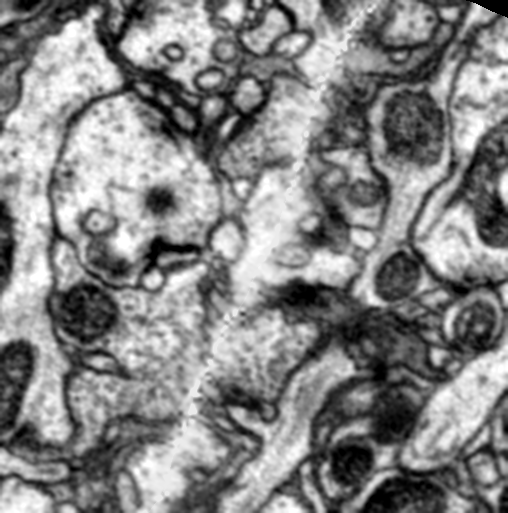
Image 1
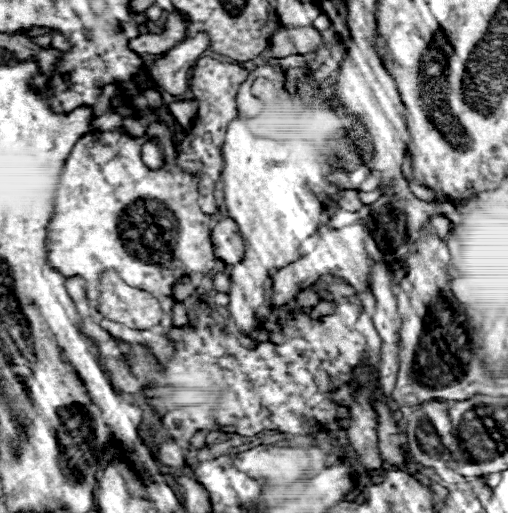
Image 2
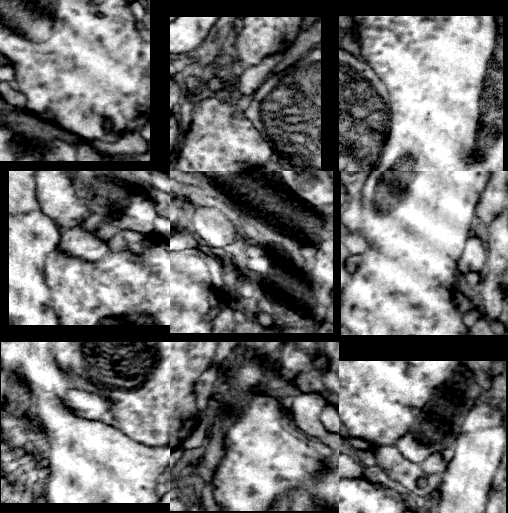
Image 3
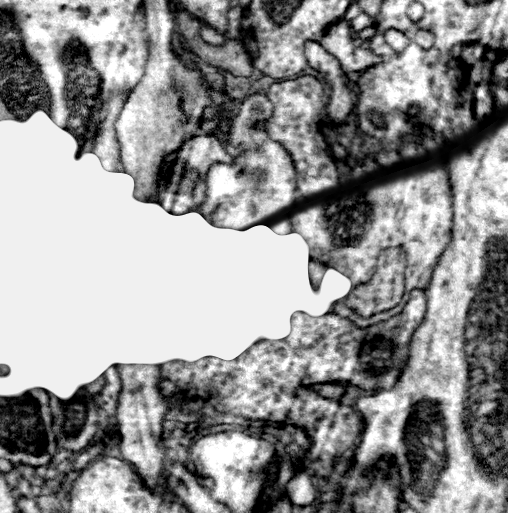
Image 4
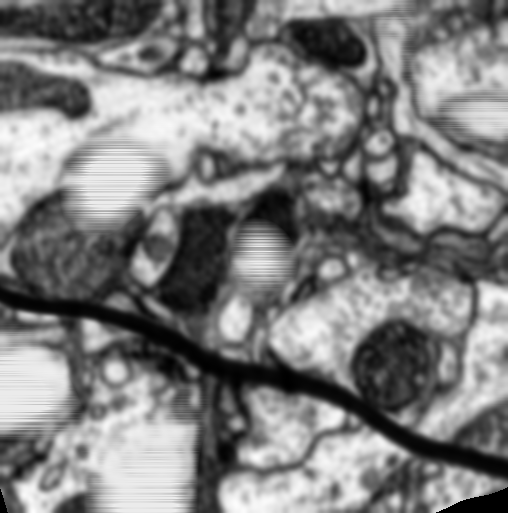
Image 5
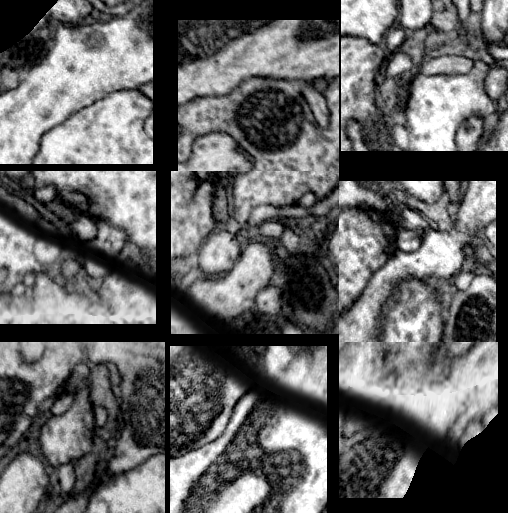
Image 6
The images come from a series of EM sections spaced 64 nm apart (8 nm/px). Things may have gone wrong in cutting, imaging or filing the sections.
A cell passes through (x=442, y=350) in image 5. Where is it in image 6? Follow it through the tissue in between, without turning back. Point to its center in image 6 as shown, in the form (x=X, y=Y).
(x=318, y=101)

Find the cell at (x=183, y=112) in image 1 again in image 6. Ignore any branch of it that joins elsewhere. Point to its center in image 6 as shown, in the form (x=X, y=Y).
(x=84, y=230)

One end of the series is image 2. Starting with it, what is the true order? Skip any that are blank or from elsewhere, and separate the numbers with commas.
2, 4, 1, 6, 5, 3

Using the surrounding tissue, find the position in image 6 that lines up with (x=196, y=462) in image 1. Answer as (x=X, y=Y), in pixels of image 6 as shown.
(x=457, y=134)

